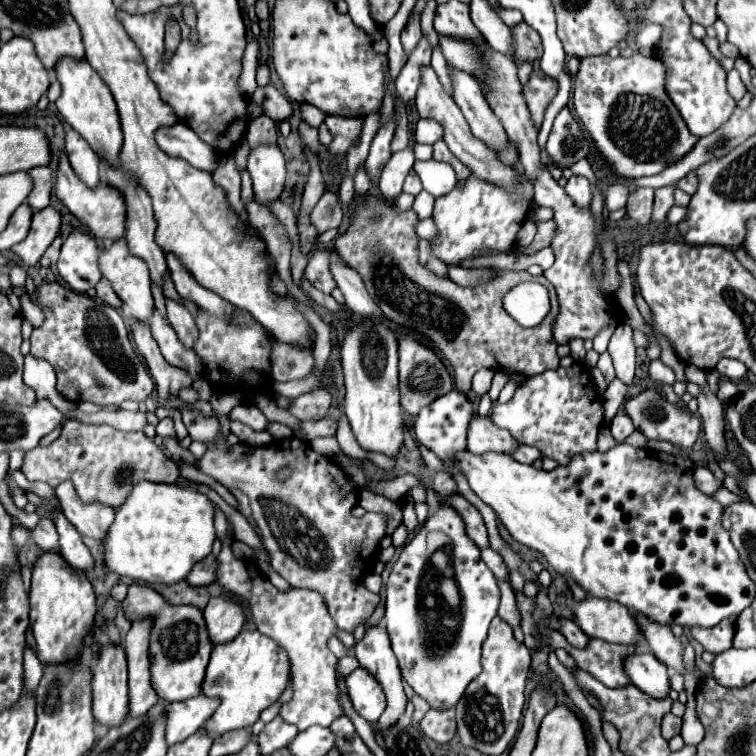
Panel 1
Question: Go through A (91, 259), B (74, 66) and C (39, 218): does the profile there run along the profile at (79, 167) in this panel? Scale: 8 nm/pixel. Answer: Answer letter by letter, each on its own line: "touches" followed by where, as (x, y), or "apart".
A: apart
B: touches (87, 142)
C: apart

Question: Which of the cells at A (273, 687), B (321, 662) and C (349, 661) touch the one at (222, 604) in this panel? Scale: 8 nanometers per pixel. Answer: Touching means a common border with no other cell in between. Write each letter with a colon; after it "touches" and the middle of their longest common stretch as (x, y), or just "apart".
A: touches (229, 640)
B: touches (240, 600)
C: apart

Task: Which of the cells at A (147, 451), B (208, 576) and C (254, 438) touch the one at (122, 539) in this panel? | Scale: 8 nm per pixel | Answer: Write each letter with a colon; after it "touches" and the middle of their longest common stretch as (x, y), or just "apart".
A: touches (136, 485)
B: touches (195, 563)
C: apart

